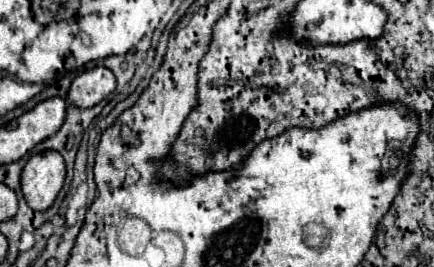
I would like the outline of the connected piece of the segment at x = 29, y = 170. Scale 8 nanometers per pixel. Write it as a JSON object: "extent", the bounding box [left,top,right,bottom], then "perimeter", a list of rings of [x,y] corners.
{"extent":[22,151,66,211],"perimeter":[[[56,151],[32,155],[22,171],[22,193],[34,211],[46,211],[58,197],[66,177],[64,159]]]}

